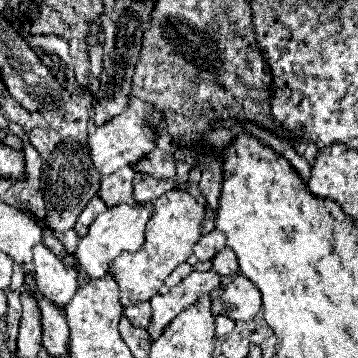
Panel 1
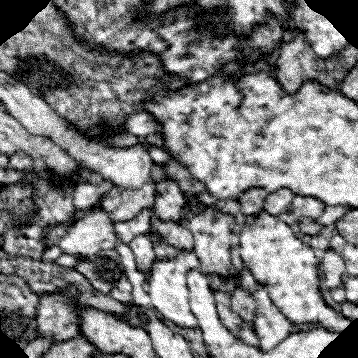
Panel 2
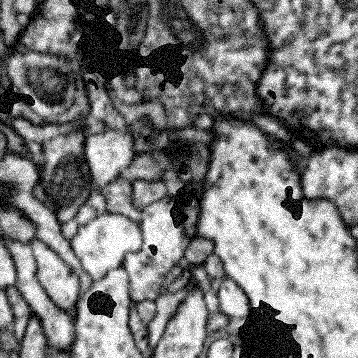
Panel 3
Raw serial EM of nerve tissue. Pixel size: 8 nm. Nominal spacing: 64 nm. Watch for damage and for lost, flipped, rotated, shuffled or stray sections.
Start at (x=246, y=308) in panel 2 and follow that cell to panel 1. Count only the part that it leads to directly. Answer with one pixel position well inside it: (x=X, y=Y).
(x=140, y=315)

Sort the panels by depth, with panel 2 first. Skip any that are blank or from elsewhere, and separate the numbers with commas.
2, 3, 1

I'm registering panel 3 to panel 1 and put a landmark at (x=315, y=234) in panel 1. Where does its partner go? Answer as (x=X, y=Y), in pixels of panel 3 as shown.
(x=308, y=240)

